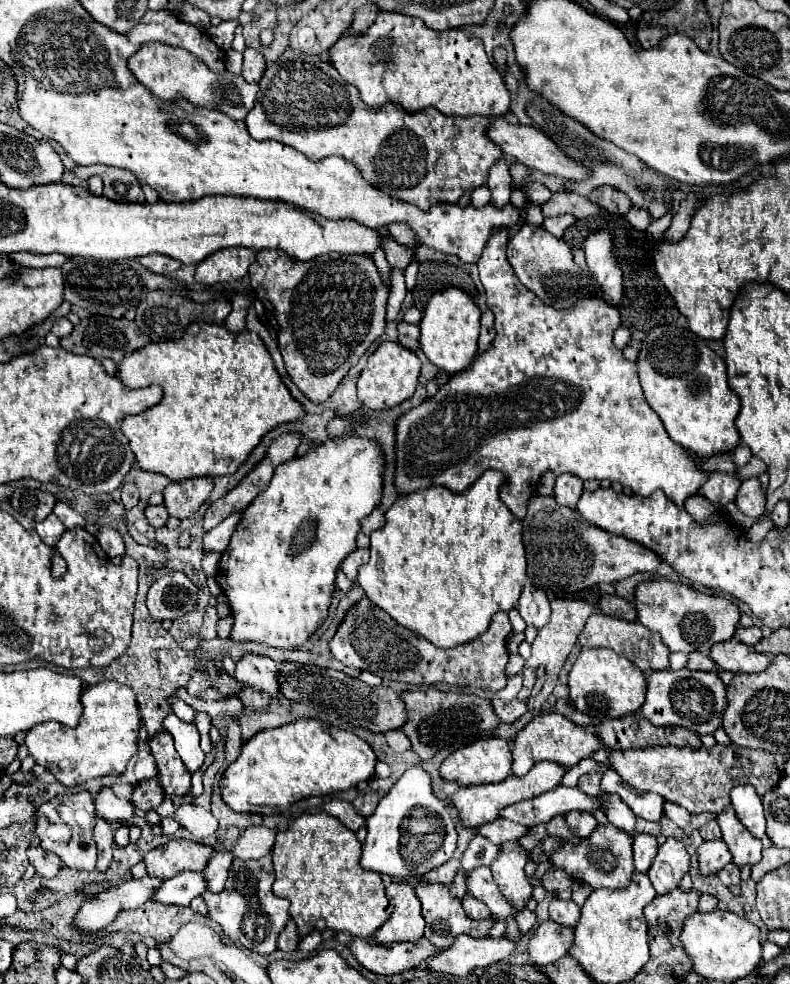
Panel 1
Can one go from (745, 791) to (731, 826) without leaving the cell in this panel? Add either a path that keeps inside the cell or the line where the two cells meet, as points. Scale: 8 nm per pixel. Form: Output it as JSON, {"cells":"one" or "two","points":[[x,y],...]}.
{"cells":"two","points":[[730,804],[734,807],[736,816],[742,822],[743,827],[746,827],[747,831],[751,832],[751,835],[760,839]]}

